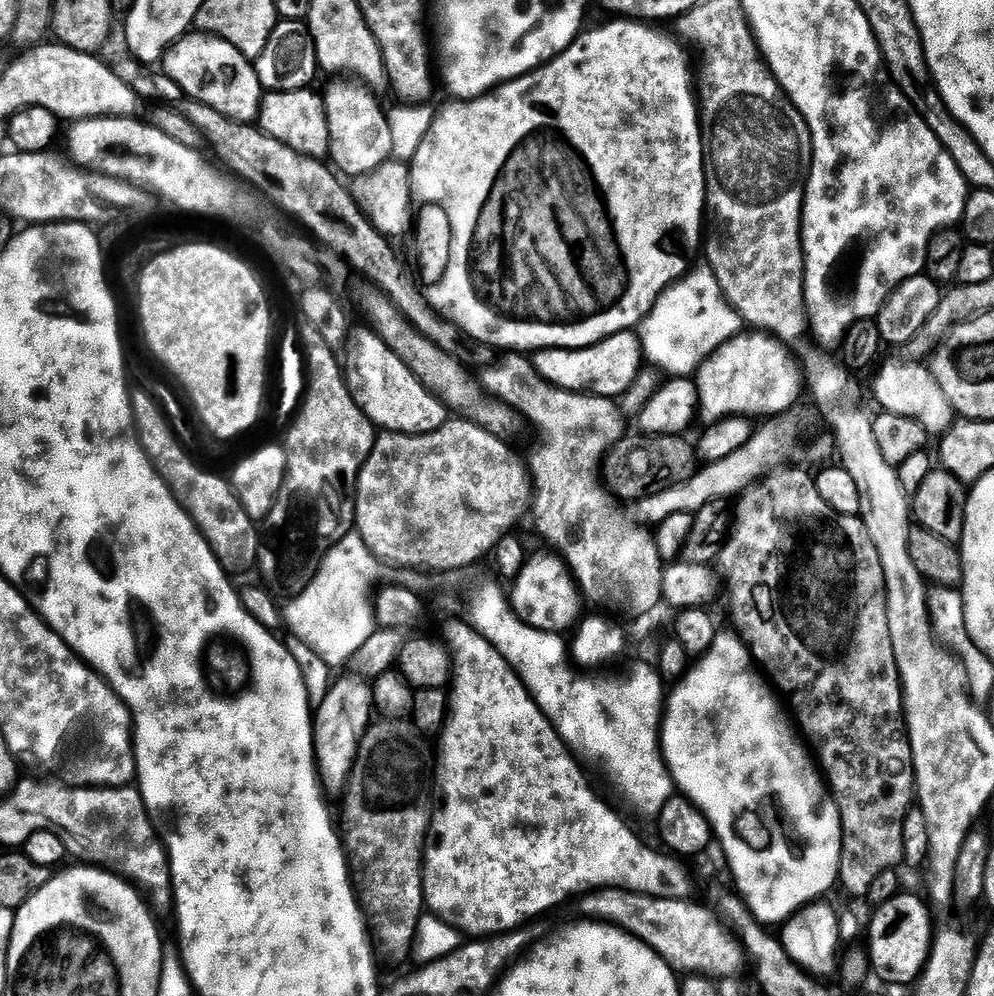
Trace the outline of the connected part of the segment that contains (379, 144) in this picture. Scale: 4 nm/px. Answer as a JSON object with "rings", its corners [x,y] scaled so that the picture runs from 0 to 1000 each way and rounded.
{"rings":[[[356,82],[346,83],[350,84],[334,84],[330,92],[325,93],[326,109],[329,110],[334,131],[336,157],[342,160],[342,165],[346,168],[345,176],[359,179],[373,175],[385,164],[395,160],[394,124],[391,113],[382,109],[382,104],[374,97],[377,95],[373,91]]]}

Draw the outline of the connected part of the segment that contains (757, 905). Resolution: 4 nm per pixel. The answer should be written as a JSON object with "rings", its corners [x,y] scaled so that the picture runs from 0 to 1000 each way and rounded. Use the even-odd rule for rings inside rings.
{"rings":[[[721,634],[712,655],[705,658],[691,672],[690,678],[680,687],[682,689],[677,695],[675,692],[670,703],[670,714],[666,724],[666,754],[668,765],[676,777],[679,790],[706,813],[706,817],[714,825],[718,842],[725,846],[731,863],[730,871],[736,874],[736,880],[740,883],[739,895],[748,903],[751,910],[761,919],[761,923],[766,928],[785,930],[802,916],[808,915],[813,908],[828,905],[832,901],[829,899],[837,891],[839,893],[842,891],[845,882],[845,858],[847,857],[847,825],[841,804],[838,803],[836,794],[831,790],[830,780],[827,778],[818,756],[814,754],[810,744],[803,738],[794,716],[790,712],[790,716],[785,712],[784,705],[786,706],[786,704],[783,702],[782,696],[775,690],[774,684],[763,674],[753,651],[745,646],[737,634],[731,634]]]}

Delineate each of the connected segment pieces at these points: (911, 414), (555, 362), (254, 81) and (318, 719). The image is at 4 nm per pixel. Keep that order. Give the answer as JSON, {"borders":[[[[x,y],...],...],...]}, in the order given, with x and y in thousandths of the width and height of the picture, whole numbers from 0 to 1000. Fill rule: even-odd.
{"borders":[[[[907,359],[889,364],[879,382],[877,394],[886,413],[921,421],[936,438],[950,437],[961,425],[962,417],[955,401],[937,372],[927,364]]],[[[639,332],[623,333],[593,349],[544,349],[534,358],[536,367],[549,384],[570,394],[624,400],[646,372],[644,338]]],[[[191,32],[165,56],[163,70],[179,82],[190,99],[201,101],[235,121],[255,123],[261,119],[266,89],[258,67],[226,40]]],[[[346,679],[334,687],[334,692],[326,699],[316,715],[316,734],[318,736],[318,768],[322,772],[324,787],[327,792],[345,792],[350,785],[350,778],[362,754],[362,744],[371,734],[370,726],[376,716],[374,687],[362,679]]]]}

